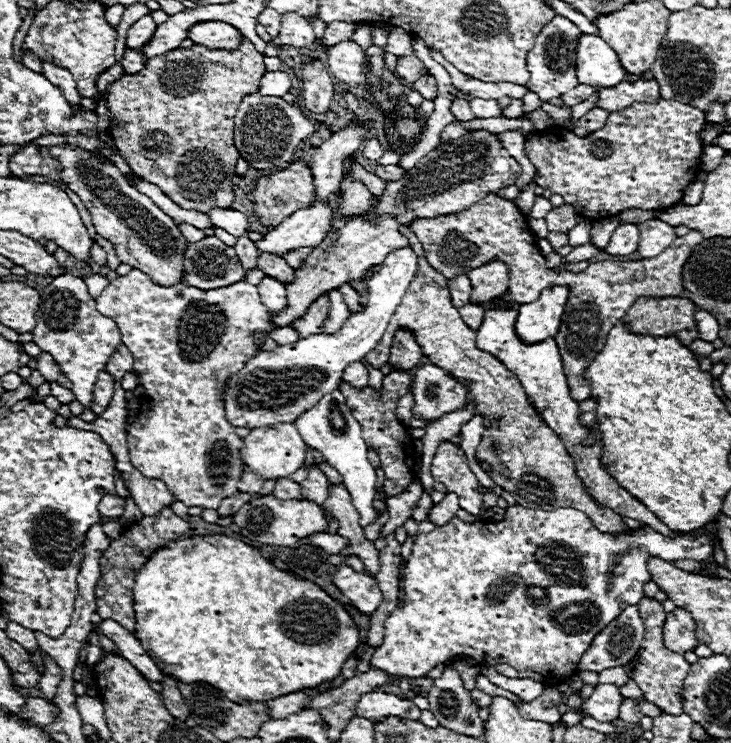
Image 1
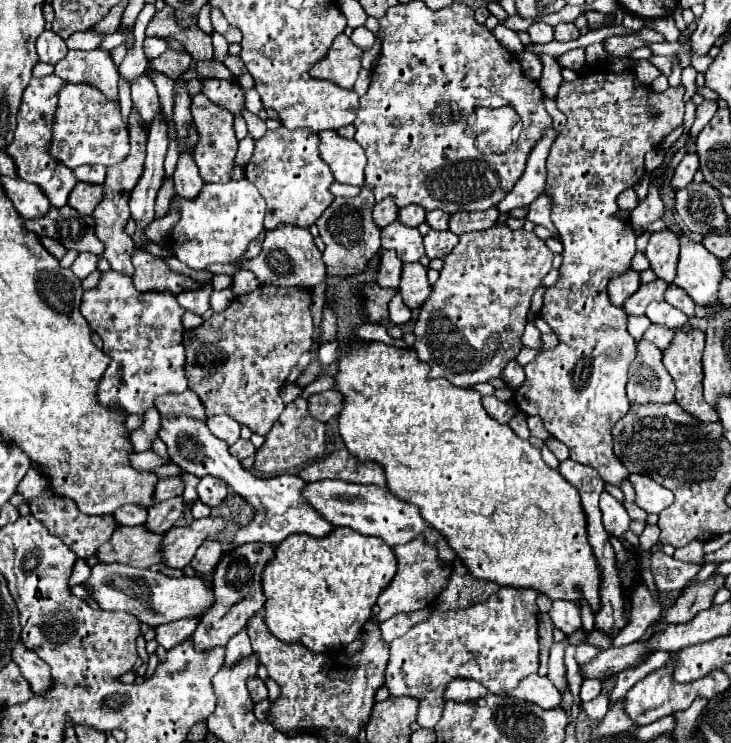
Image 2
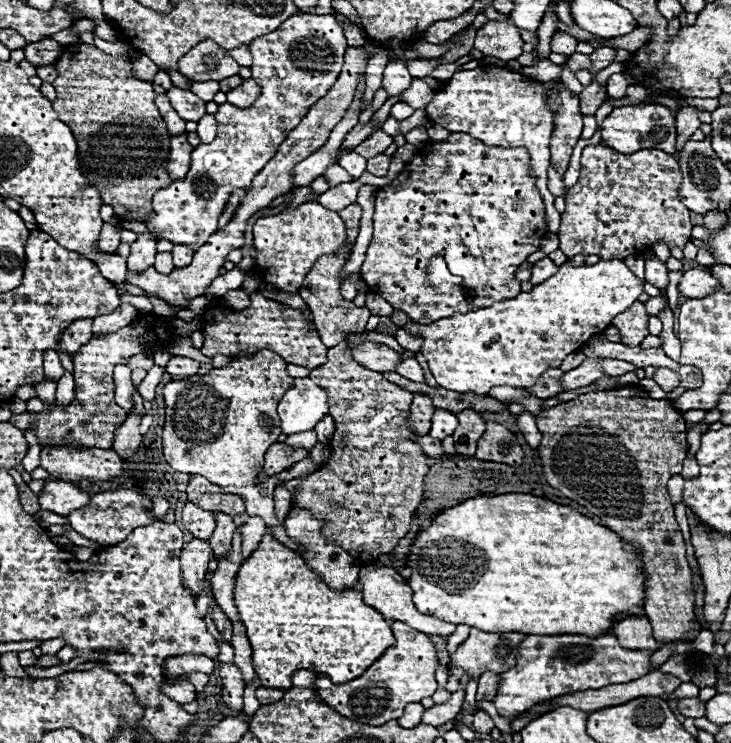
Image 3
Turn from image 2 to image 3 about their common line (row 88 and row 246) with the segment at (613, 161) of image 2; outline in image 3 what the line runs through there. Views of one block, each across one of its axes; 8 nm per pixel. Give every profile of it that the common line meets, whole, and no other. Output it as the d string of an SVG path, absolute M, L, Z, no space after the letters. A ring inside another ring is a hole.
M588 146L582 150L582 158L580 158L580 164L582 164L582 170L580 170L580 178L578 182L566 192L566 210L562 214L562 224L560 224L560 230L558 230L558 236L560 236L560 250L568 256L568 258L574 258L578 254L582 256L590 256L590 254L596 254L600 256L602 260L624 260L628 256L634 256L646 248L650 248L652 244L656 242L664 242L668 248L684 248L686 242L690 240L690 230L692 230L692 224L690 224L690 210L678 200L678 188L682 186L682 172L678 172L678 162L674 160L674 156L666 154L666 152L660 152L660 150L640 150L640 152L634 152L634 154L620 154L616 152L614 148L608 148L608 146Z

